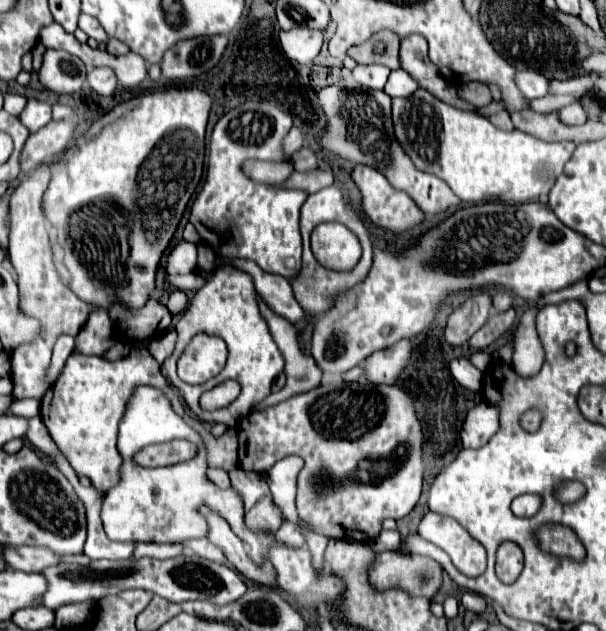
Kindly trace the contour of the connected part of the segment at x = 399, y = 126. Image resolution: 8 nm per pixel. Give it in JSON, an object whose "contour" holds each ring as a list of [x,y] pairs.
{"contour":[[[426,89],[408,99],[392,99],[392,121],[394,137],[416,169],[444,179],[464,203],[480,203],[490,197],[504,197],[514,203],[536,201],[552,189],[576,149],[570,141],[544,143],[516,129],[502,131],[486,117],[456,109]]]}

